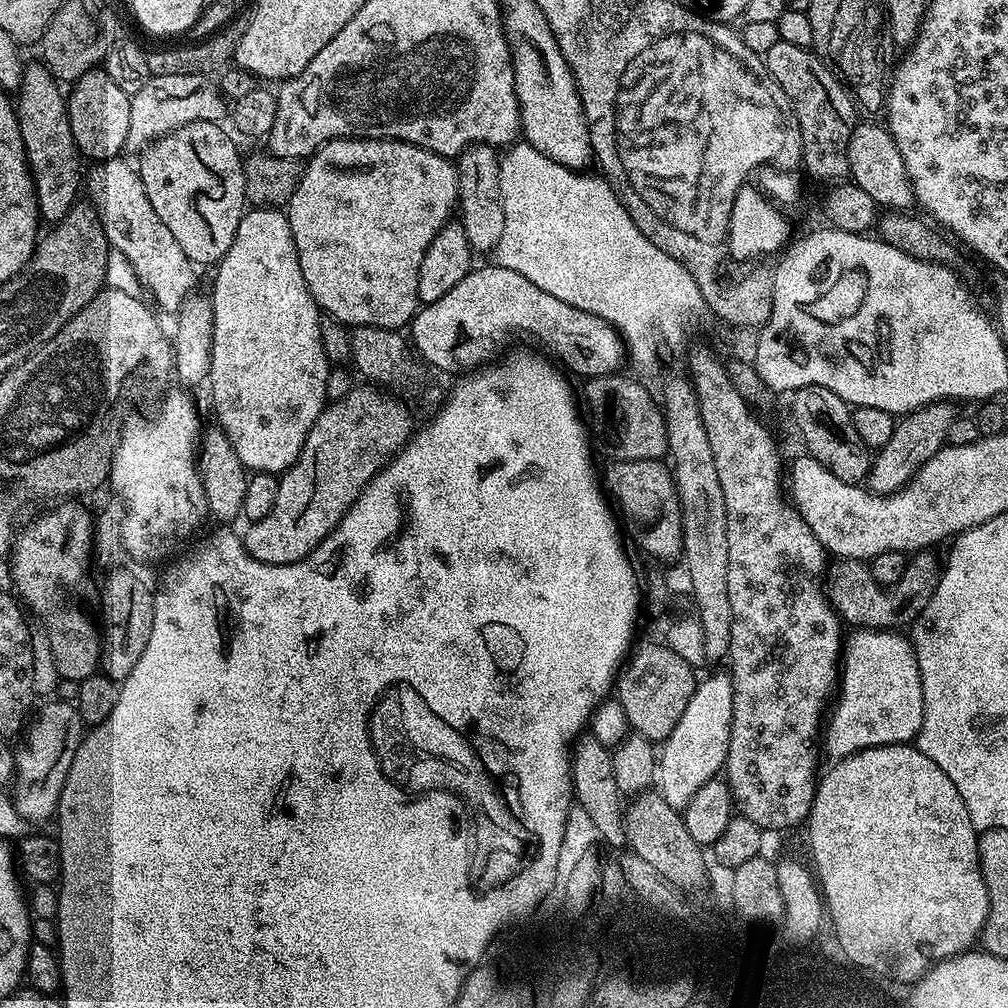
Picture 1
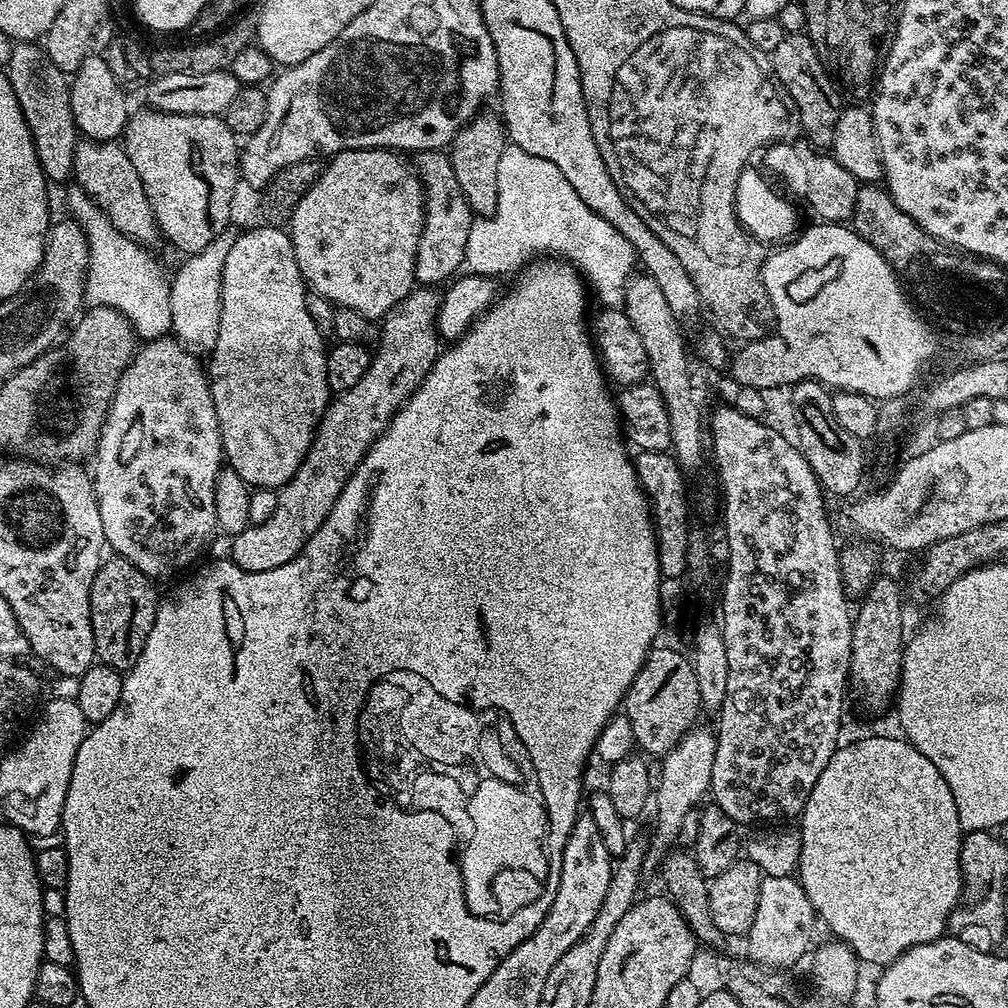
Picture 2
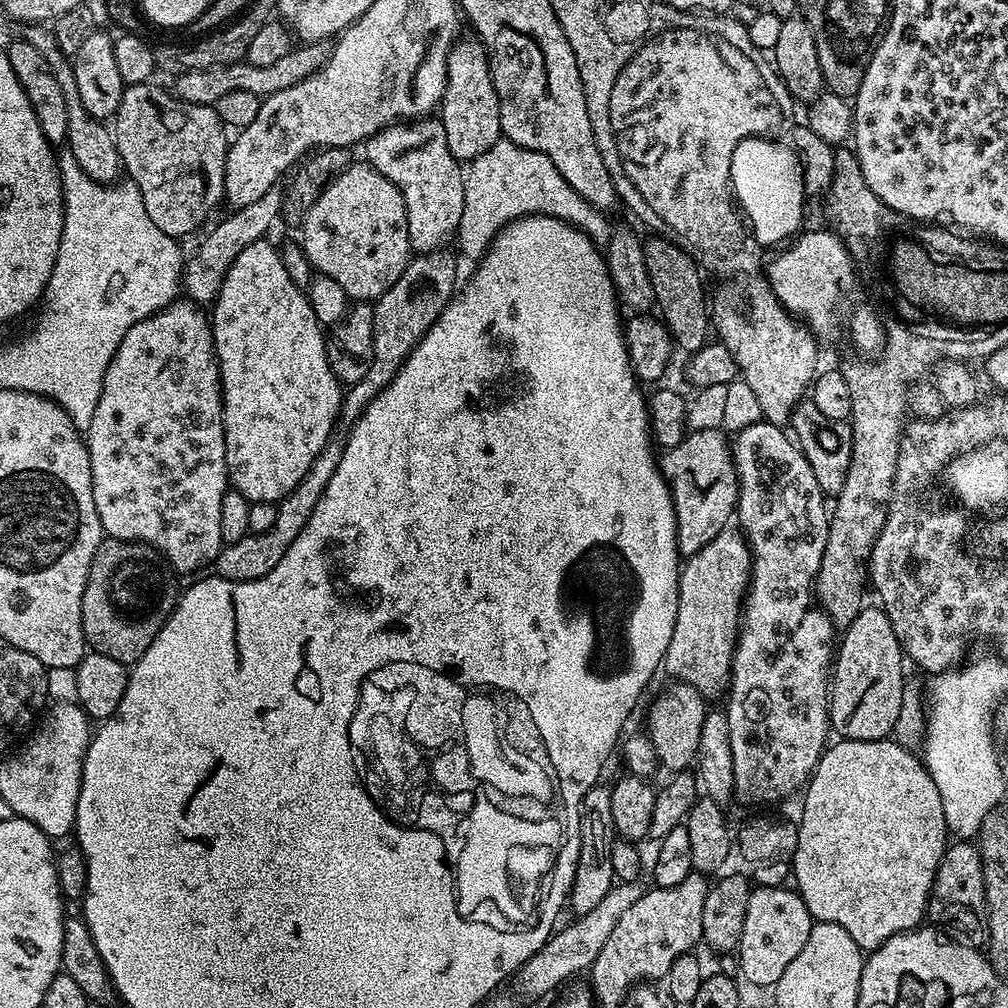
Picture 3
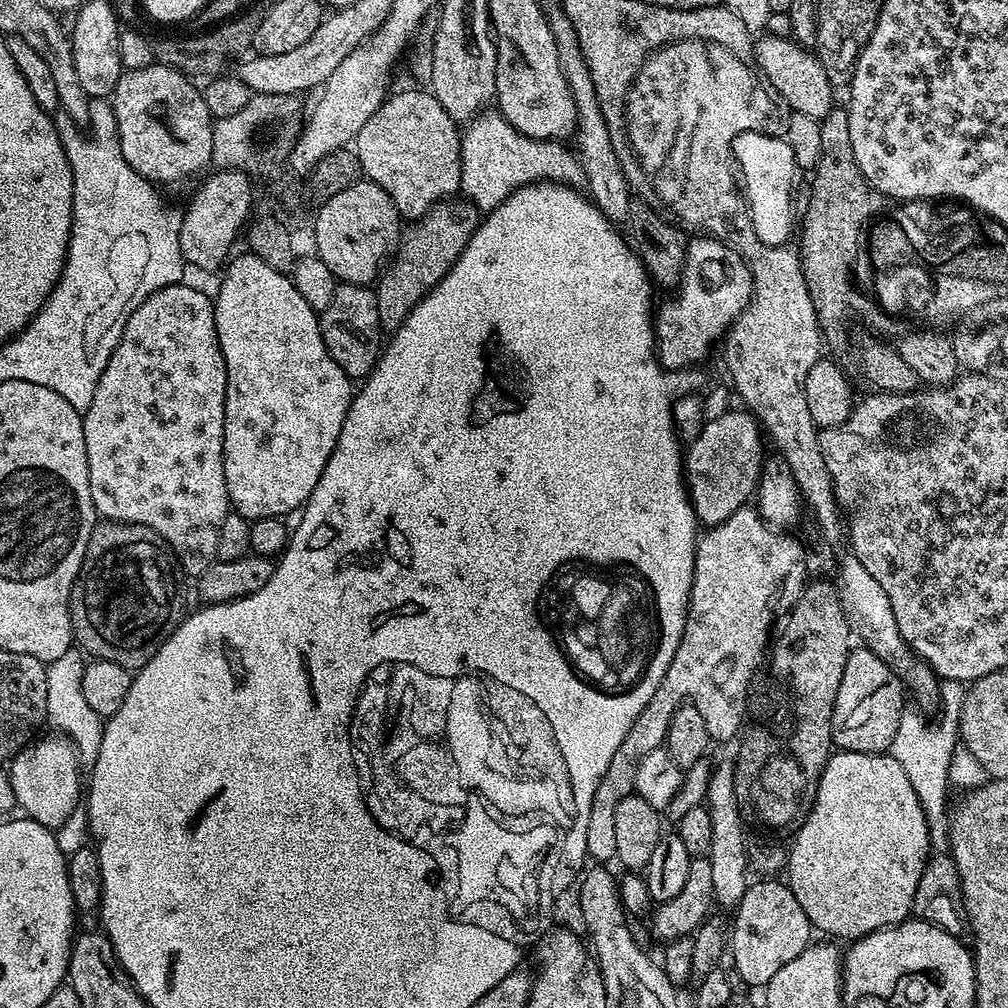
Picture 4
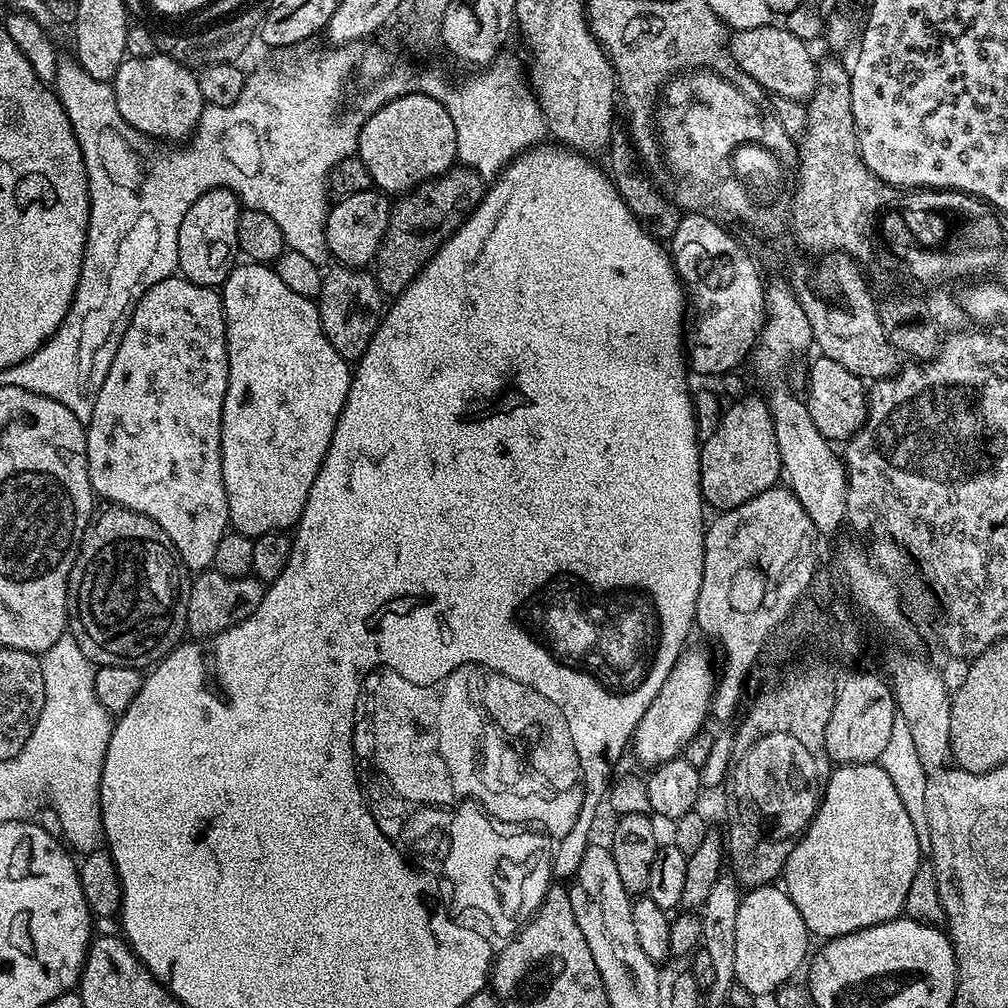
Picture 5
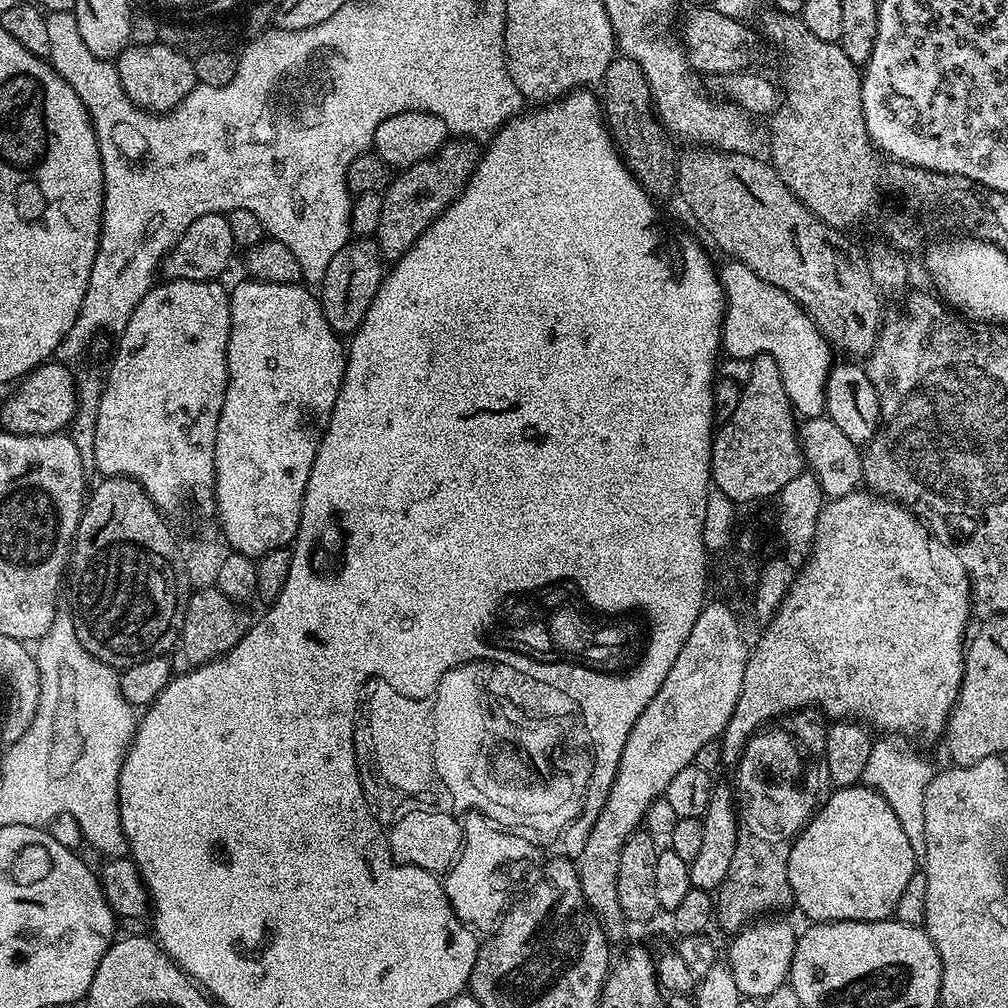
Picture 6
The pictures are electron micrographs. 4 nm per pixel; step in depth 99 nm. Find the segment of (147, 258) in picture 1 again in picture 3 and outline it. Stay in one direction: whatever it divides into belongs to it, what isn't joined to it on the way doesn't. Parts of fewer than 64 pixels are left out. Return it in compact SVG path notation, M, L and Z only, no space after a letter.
M28 26L23 29L22 38L46 58L54 78L58 78L58 86L62 86L62 95L66 98L66 147L74 154L78 166L90 174L99 184L110 184L119 181L122 176L120 151L116 145L116 137L110 131L109 125L103 120L95 120L82 106L82 98L78 98L78 82L74 82L72 61L64 55L58 46L56 33L48 26Z

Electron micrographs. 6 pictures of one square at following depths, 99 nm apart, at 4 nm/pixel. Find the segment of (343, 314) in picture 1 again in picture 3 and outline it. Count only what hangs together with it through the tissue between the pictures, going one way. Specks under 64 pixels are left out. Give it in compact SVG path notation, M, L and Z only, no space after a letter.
M367 162L349 164L342 174L338 174L324 187L318 202L314 202L314 206L310 206L304 215L302 231L302 247L313 269L321 276L334 278L334 282L338 282L338 286L342 286L348 297L356 302L374 302L386 294L386 290L398 282L410 259L406 202L402 202L402 190L398 190L390 178L378 174L378 170L374 170Z

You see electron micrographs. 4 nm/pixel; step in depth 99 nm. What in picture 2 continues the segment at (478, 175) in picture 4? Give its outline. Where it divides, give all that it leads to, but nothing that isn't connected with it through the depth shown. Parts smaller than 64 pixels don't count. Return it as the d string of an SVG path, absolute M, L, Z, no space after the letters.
M509 143L502 158L498 158L497 170L496 212L490 218L473 219L470 238L466 238L464 264L472 267L469 269L477 276L500 278L503 272L515 273L523 268L533 254L555 254L579 269L591 291L592 288L596 291L601 305L623 305L624 286L633 275L632 264L634 268L638 260L630 242L606 218L592 212L590 206L586 206L582 198L578 198L578 194L574 194L574 186L570 186L570 182L562 178L562 170L558 170L554 162L546 162L546 158L534 158L534 154L526 154L526 150Z

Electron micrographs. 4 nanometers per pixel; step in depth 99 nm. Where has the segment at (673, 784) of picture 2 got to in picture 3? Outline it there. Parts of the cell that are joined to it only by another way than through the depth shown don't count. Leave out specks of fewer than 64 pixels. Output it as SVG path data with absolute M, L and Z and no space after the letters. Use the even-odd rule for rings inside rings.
M643 879L613 883L606 898L602 898L602 902L594 906L594 910L572 918L565 928L557 927L548 937L544 948L538 950L538 954L534 954L534 958L526 961L516 973L514 983L517 994L524 1000L540 1000L547 992L554 991L556 987L559 989L565 982L576 978L571 976L576 976L579 972L587 973L594 958L598 958L602 946L606 946L606 938L610 938L618 918L622 918L622 914L626 914L626 910L630 910L630 906L634 906L634 902L638 902L638 898L644 896L646 891L644 883ZM563 980L568 981L563 982Z

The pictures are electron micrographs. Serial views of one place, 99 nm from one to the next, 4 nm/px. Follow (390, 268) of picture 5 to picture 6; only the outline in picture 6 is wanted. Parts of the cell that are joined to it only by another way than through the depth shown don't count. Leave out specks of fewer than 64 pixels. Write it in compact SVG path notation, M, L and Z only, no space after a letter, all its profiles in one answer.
M452 138L440 147L431 160L423 160L397 171L389 179L388 188L382 193L382 218L378 218L378 230L374 237L385 261L395 262L404 256L416 239L460 197L481 155L477 141Z

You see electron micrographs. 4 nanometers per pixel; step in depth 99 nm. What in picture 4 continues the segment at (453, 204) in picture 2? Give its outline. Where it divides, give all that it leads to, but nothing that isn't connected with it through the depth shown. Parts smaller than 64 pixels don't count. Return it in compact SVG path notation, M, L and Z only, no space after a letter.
M393 91L370 115L354 141L361 173L390 194L408 222L421 220L435 204L455 197L462 178L458 121L442 110L442 102L431 91L416 91L420 92Z

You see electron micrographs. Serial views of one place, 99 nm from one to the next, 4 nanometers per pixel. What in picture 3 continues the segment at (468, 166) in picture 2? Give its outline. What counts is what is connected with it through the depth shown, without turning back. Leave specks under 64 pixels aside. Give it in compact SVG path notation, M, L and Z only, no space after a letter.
M457 39L448 55L448 81L444 96L440 99L438 119L446 130L446 146L450 146L450 154L461 162L471 162L497 144L502 133L498 94L490 74L488 53L479 39L464 39Z

